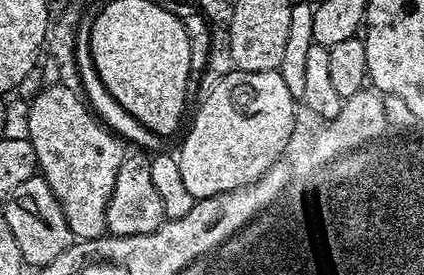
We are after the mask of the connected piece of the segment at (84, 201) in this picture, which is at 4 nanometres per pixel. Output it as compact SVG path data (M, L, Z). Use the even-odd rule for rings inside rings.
M67 84L44 85L27 110L26 137L31 139L39 161L38 173L53 188L53 196L65 212L72 235L76 239L102 238L107 234L107 209L113 184L117 184L117 168L121 168L125 149L87 111L87 106Z

